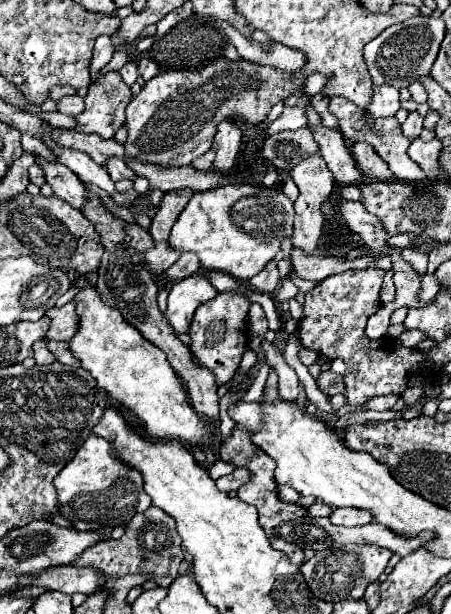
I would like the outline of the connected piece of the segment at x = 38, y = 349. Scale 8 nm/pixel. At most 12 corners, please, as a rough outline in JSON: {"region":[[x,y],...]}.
{"region":[[45,341],[33,345],[33,359],[37,365],[49,365],[55,361]]}

